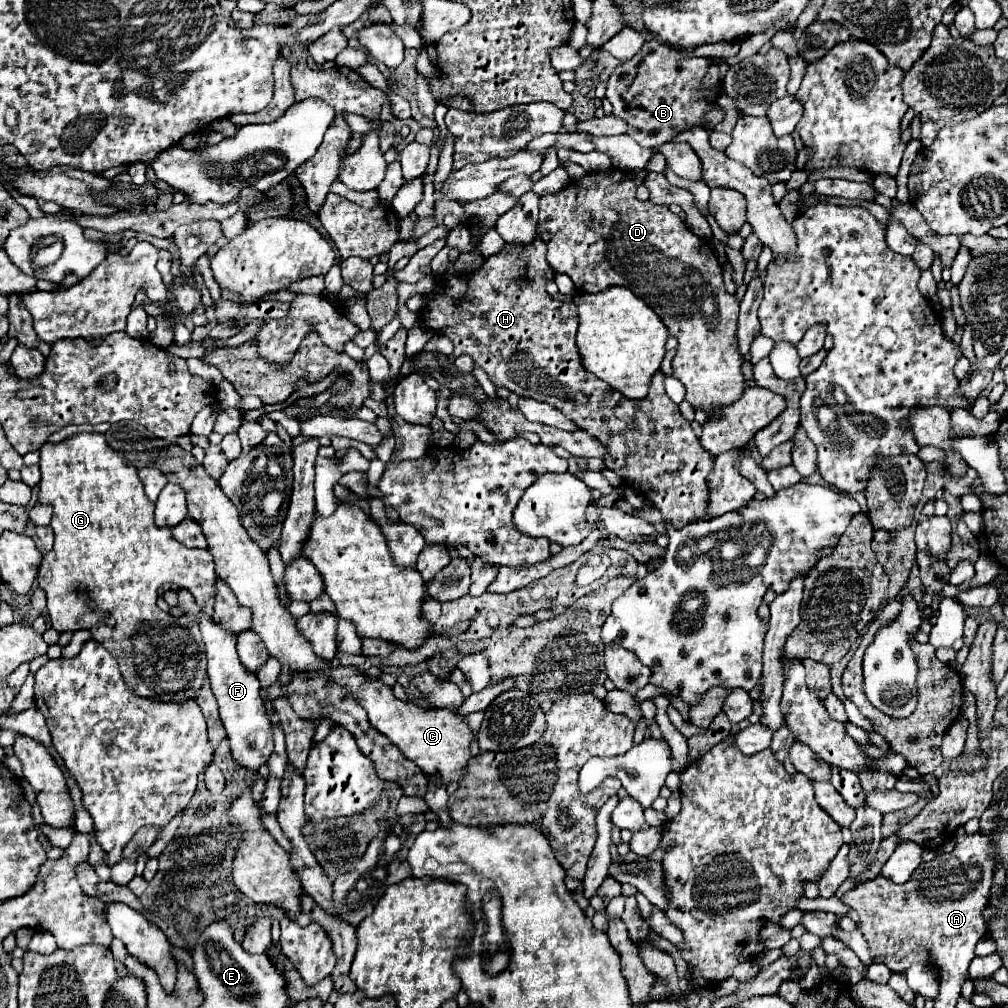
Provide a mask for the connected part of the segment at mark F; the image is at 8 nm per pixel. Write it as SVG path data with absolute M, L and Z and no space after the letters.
M181 589L177 595L179 595L179 607L185 609L187 615L195 615L199 619L199 627L205 641L205 657L207 657L211 691L219 703L221 723L231 743L231 755L239 767L245 767L251 773L257 773L259 767L265 765L269 755L273 753L273 729L263 707L263 697L259 693L259 679L239 663L239 655L235 649L237 639L233 635L227 635L227 631L223 631L219 623L211 621L209 617L203 617L199 607L195 607L195 599L191 599L189 591Z

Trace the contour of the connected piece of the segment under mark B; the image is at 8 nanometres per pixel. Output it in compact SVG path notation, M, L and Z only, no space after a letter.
M657 39L645 41L641 51L631 59L615 67L607 81L607 99L613 105L613 115L627 123L627 135L631 135L639 145L655 147L669 143L675 135L691 127L703 127L705 115L717 107L717 97L723 93L719 61L707 57L695 57L691 51L677 51L667 47Z

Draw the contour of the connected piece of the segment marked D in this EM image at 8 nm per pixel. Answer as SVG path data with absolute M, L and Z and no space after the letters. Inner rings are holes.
M607 169L571 181L557 195L543 195L537 233L547 243L547 263L557 273L569 275L575 289L581 293L599 293L617 285L631 289L639 297L653 295L641 299L663 319L669 333L679 339L677 355L673 359L673 375L685 385L685 401L691 403L693 409L703 409L717 417L723 407L735 403L745 391L741 373L743 355L737 347L739 301L723 287L723 269L719 267L711 243L699 239L679 215L669 211L669 207L651 201L643 203L635 197L635 191L637 187L627 173Z

